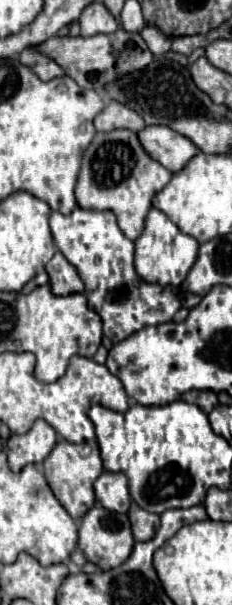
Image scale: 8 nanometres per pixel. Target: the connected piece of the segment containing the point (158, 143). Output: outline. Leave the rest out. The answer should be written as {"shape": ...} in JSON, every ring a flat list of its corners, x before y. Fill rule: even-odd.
{"shape":[[145,126,137,136,145,152,169,168,169,172,179,172,199,152,189,138,165,126]]}

